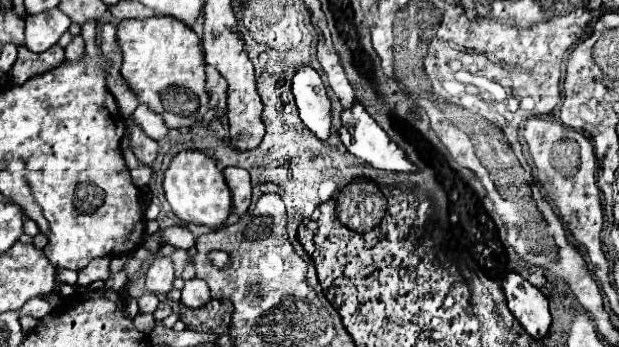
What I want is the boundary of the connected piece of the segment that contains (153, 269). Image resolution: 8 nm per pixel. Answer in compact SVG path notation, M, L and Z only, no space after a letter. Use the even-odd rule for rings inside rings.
M158 257L146 271L146 289L156 295L166 295L172 289L174 269L170 257Z

